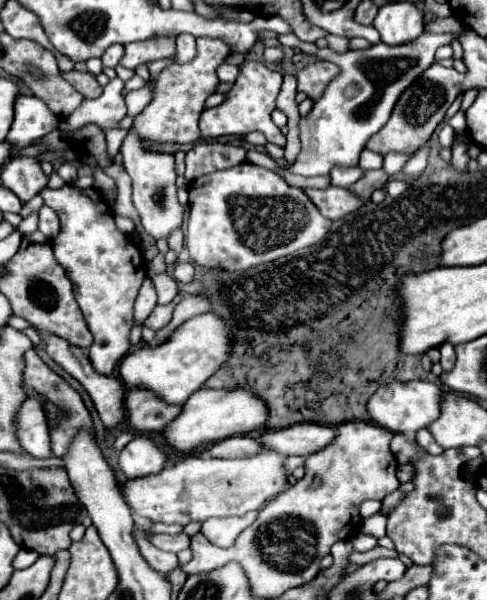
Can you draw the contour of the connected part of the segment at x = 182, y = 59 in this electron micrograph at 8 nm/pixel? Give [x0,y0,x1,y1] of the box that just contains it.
[176,33,196,63]

